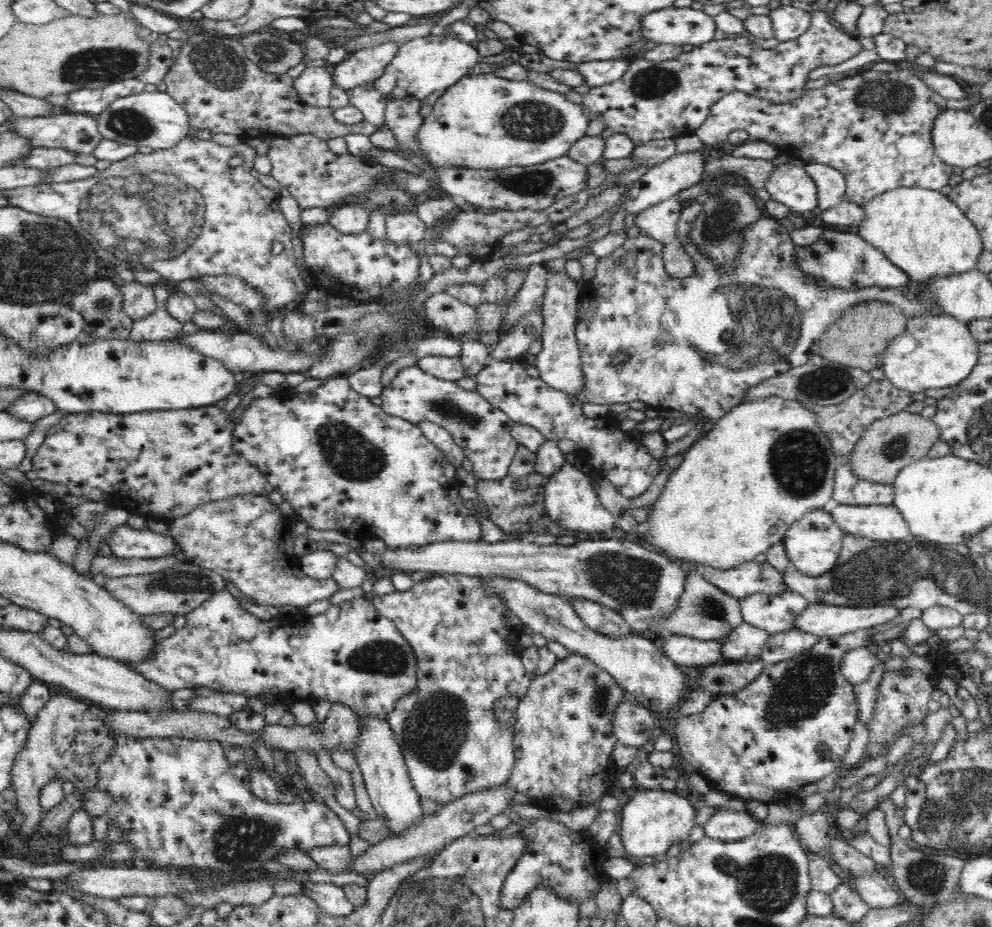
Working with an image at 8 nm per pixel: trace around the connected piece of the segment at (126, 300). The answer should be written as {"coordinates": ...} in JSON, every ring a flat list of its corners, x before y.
{"coordinates":[[137,280,118,282,123,294,123,308,130,319,137,320,157,310,152,286]]}

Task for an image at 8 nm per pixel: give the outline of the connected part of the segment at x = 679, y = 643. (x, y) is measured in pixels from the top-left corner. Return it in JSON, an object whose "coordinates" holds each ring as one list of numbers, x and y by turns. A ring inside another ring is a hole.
{"coordinates":[[672,635,664,642,664,653,674,664,682,666,714,665,722,662,719,640,695,640]]}

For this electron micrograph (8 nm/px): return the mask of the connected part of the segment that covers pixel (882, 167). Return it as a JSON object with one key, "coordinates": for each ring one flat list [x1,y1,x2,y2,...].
{"coordinates":[[868,67,853,77,835,83,828,82,821,90,803,90,800,98,780,104,734,91,714,102,707,111,705,121,694,131,703,144,718,144,726,141,730,132,744,130,751,140,755,138,756,141,776,145,781,154,788,157,831,166,845,177,845,200,864,206,876,196,896,188,919,187,940,191,947,186,953,168,936,156,930,140,932,120,940,110,946,108,946,101,924,84,916,72,897,69,885,73]]}

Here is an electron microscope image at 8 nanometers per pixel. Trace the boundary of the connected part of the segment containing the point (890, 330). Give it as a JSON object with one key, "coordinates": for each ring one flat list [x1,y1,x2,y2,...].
{"coordinates":[[866,301,849,307,838,320,829,324,818,342,819,354,848,366,870,371,882,366,883,352,895,336,906,330,907,317,892,304]]}

